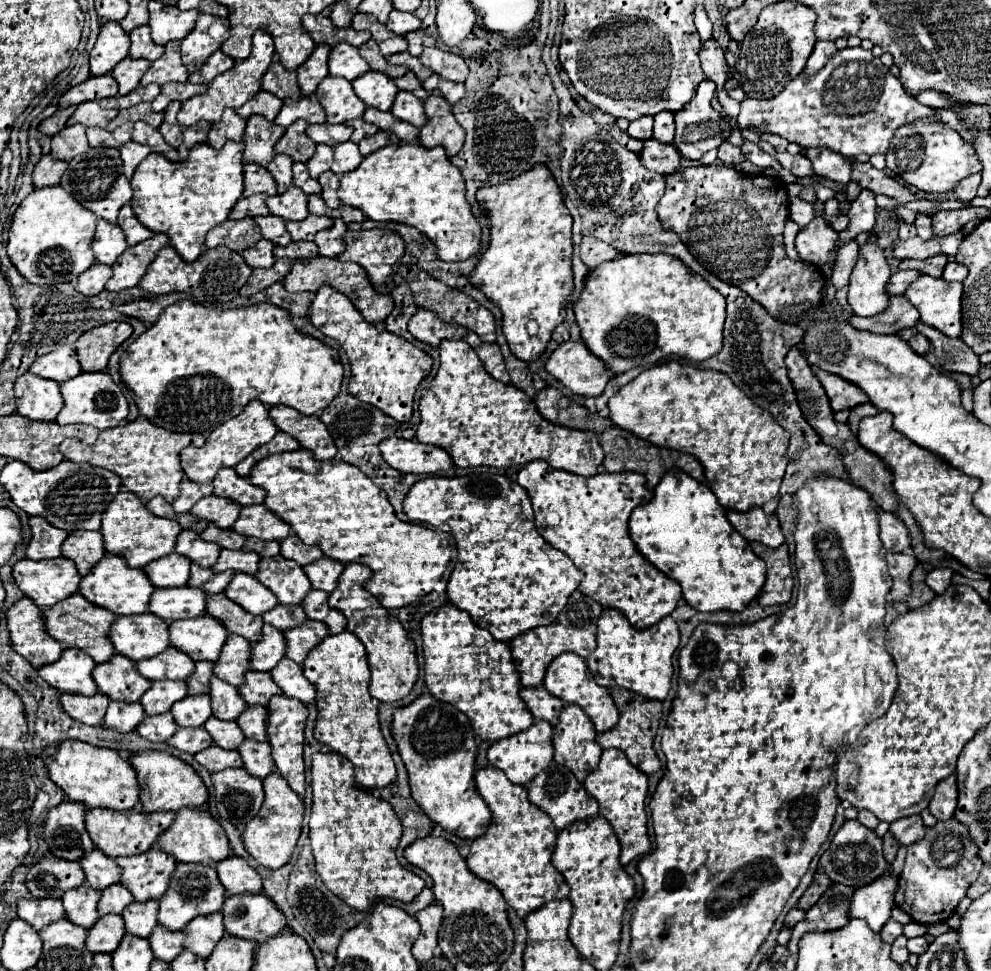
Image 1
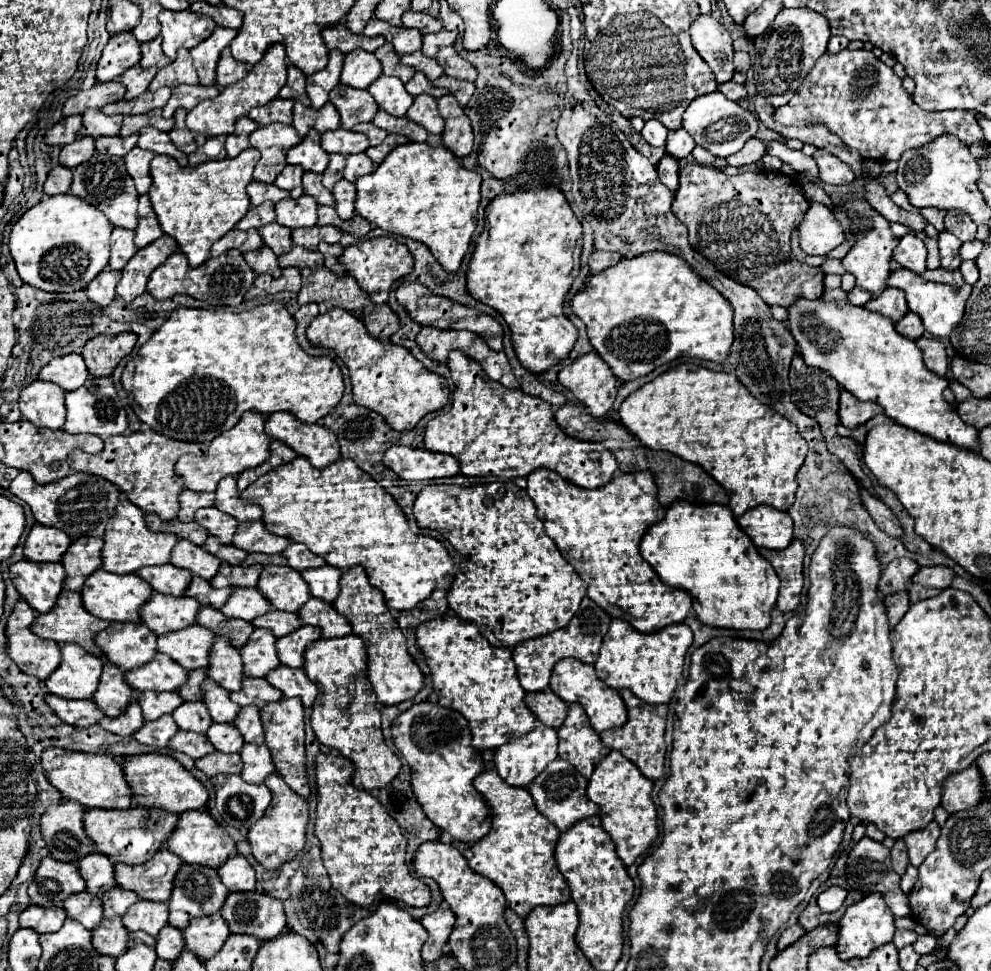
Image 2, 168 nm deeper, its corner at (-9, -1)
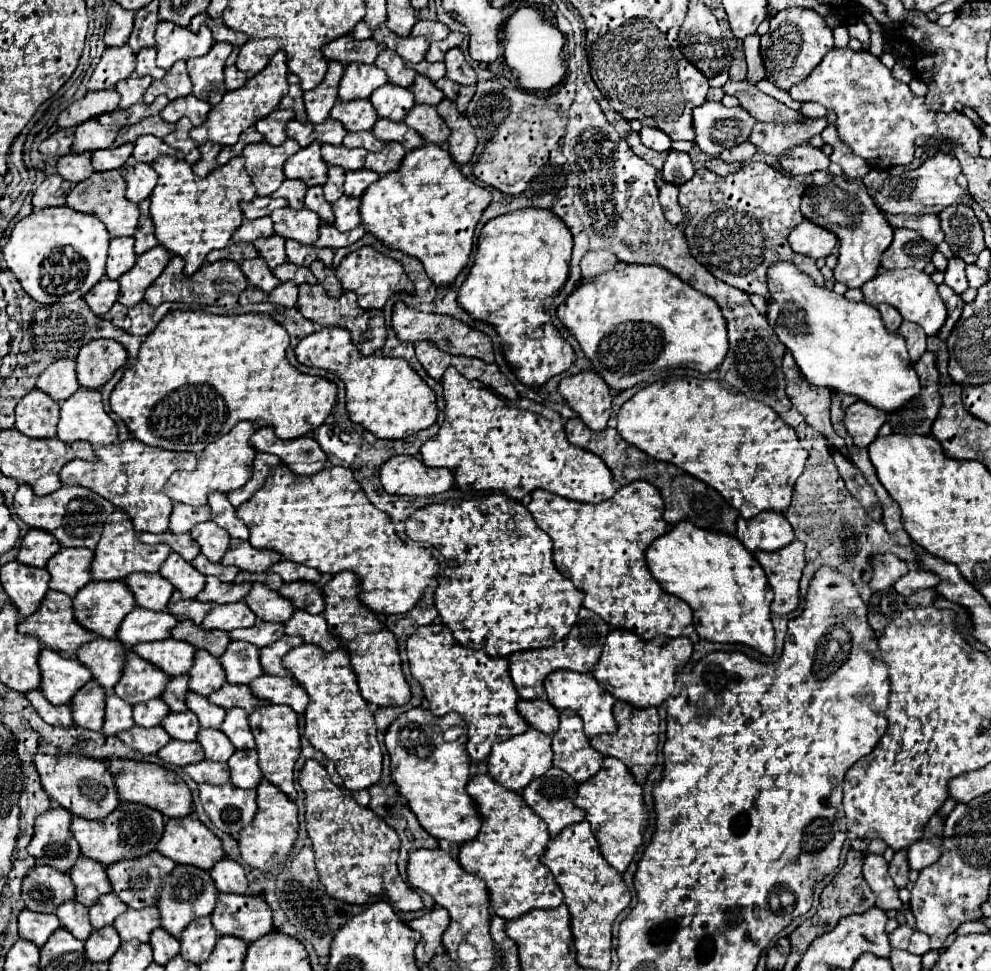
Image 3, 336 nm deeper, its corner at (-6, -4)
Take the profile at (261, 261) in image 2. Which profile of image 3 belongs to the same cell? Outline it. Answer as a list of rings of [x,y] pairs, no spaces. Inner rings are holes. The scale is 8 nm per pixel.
[[[262,257],[250,259],[250,261],[242,261],[240,263],[242,273],[246,275],[248,283],[262,289],[262,291],[272,291],[274,287],[278,287],[278,279],[272,275],[272,271],[268,269],[268,265],[262,261]]]

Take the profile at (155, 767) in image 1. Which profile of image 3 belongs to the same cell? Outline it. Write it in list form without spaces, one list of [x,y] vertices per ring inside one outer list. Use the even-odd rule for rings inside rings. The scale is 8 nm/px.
[[[110,759],[108,769],[114,777],[114,785],[118,791],[118,797],[122,801],[142,803],[146,807],[158,809],[166,817],[186,817],[192,813],[192,793],[188,785],[170,769],[164,769],[156,763],[144,763],[144,761],[132,761],[132,759]]]

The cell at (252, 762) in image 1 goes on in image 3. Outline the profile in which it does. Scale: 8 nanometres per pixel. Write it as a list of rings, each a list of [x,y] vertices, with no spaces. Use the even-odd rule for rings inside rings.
[[[234,751],[234,755],[228,759],[228,767],[230,781],[240,789],[256,789],[262,779],[256,751]]]

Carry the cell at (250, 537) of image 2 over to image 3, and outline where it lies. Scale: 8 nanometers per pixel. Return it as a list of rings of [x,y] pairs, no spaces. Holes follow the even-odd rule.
[[[232,539],[226,555],[222,557],[222,565],[234,565],[240,571],[250,571],[250,573],[262,573],[268,571],[280,559],[282,557],[278,557],[278,553],[274,551],[258,551],[248,541]]]

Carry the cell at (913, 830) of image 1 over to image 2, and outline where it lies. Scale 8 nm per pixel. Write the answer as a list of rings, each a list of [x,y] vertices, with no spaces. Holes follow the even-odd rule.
[[[933,820],[925,830],[915,830],[913,834],[907,834],[903,840],[909,850],[909,860],[913,866],[919,866],[927,854],[935,848],[935,842],[939,838],[939,824]]]

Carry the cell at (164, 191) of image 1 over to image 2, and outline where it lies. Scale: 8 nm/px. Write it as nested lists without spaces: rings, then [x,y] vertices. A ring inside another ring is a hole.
[[[253,148],[243,150],[237,158],[209,160],[195,168],[181,168],[169,156],[155,156],[151,160],[151,206],[163,232],[177,240],[177,246],[189,258],[191,268],[201,266],[209,258],[213,242],[227,234],[231,228],[235,228],[243,214],[247,214],[251,204],[245,188],[253,180],[253,168],[257,162],[259,154]]]

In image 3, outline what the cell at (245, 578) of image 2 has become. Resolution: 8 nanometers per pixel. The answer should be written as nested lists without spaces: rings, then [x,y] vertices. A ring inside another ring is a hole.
[[[206,577],[206,587],[198,593],[198,601],[210,603],[236,603],[242,601],[244,595],[250,591],[248,583],[242,585],[226,585],[220,583],[218,577]]]

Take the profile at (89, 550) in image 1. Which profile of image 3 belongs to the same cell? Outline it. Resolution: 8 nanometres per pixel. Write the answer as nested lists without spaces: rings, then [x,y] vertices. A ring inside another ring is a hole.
[[[62,547],[46,565],[50,589],[74,597],[86,583],[90,583],[92,557],[92,551],[86,547]]]

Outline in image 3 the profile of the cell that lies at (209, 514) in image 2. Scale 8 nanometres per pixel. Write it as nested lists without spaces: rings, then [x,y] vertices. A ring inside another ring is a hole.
[[[206,521],[206,523],[198,523],[190,535],[198,541],[200,551],[206,555],[208,561],[212,563],[220,563],[220,559],[224,557],[226,549],[228,549],[228,533],[222,531],[214,521]]]

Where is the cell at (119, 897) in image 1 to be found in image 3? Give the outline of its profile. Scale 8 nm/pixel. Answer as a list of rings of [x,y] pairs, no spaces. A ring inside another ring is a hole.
[[[114,893],[100,897],[92,907],[90,907],[90,923],[94,929],[102,929],[106,925],[112,925],[118,915],[122,915],[128,907],[114,897]]]

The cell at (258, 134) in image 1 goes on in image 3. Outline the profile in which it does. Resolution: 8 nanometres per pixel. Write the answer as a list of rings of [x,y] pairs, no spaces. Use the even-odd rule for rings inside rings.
[[[294,139],[272,147],[268,143],[254,143],[242,151],[246,159],[246,171],[260,197],[270,197],[284,181],[284,163],[288,157],[300,151],[300,145]]]

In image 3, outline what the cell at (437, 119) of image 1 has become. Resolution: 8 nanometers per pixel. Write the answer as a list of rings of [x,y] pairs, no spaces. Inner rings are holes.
[[[444,99],[438,103],[438,113],[446,121],[446,125],[452,129],[452,135],[448,137],[448,153],[458,165],[464,165],[472,159],[474,149],[478,145],[474,127],[470,125],[468,117],[464,113],[458,113],[454,101]]]

